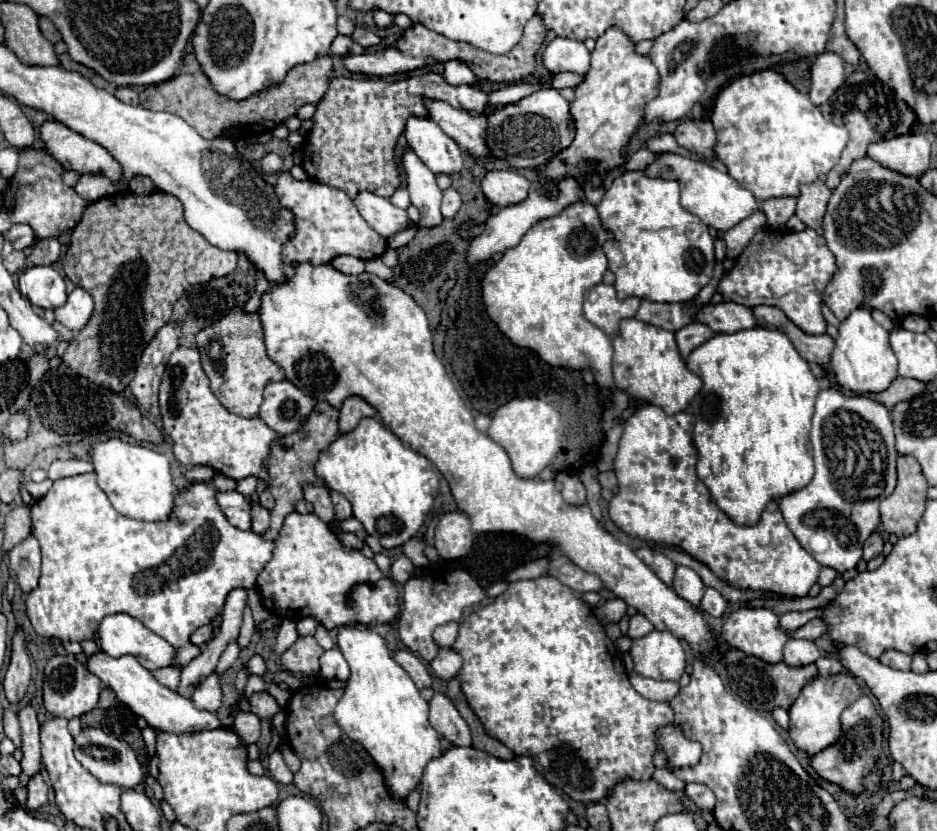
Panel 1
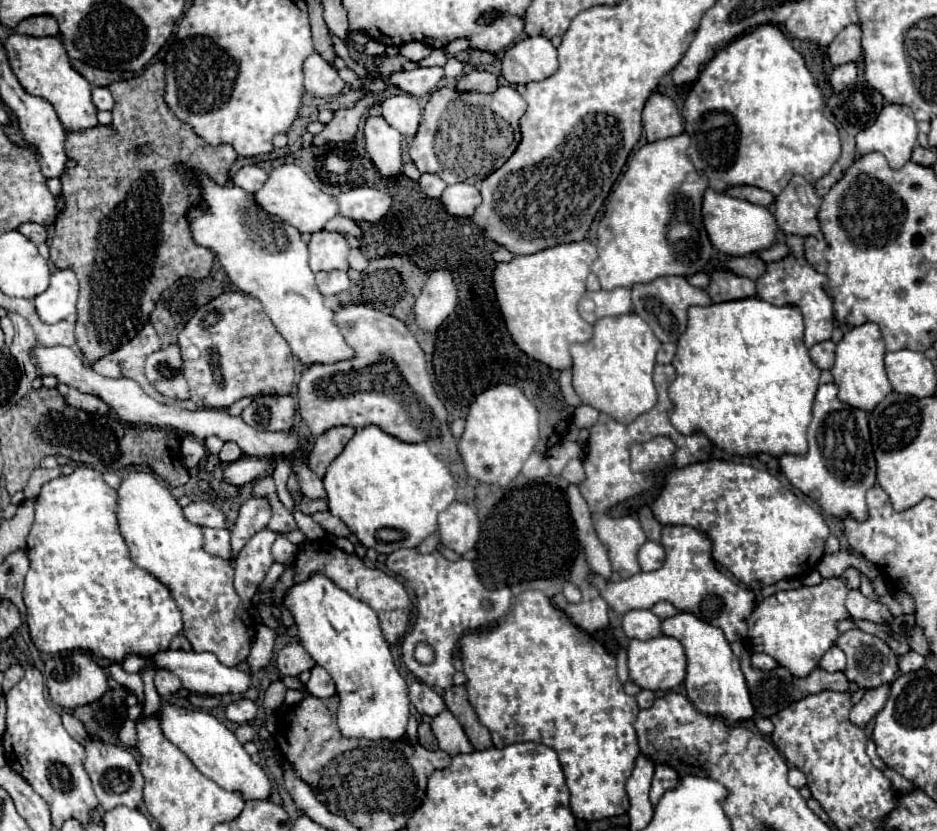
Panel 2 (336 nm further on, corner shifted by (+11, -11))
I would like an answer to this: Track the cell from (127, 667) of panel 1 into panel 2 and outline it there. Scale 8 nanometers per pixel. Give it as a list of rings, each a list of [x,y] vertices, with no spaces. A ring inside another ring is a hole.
[[[161,705],[159,715],[161,715],[161,729],[165,737],[177,747],[181,747],[181,751],[193,761],[193,765],[203,775],[213,779],[219,787],[223,787],[225,791],[241,793],[245,801],[249,799],[263,801],[271,797],[271,783],[263,767],[257,765],[247,755],[247,751],[235,739],[235,735],[223,723],[219,723],[213,715],[197,709],[183,709],[177,705]]]

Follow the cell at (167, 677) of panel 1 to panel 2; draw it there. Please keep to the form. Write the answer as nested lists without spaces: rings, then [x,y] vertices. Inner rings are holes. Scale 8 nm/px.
[[[159,669],[155,673],[155,687],[157,687],[159,695],[171,695],[181,689],[181,679],[167,669]]]

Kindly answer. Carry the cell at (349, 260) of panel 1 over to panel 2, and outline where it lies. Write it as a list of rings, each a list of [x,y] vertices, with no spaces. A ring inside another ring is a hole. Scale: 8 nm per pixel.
[[[319,271],[317,273],[317,287],[321,295],[331,297],[349,287],[349,277],[345,271]]]

